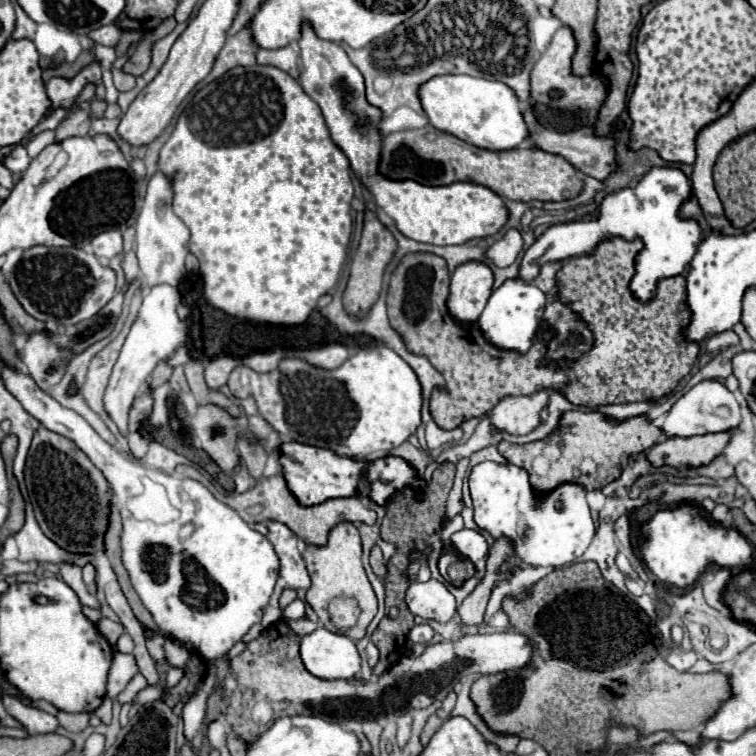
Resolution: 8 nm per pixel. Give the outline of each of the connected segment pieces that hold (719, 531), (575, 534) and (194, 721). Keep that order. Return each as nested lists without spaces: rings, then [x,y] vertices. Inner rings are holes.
[[[691,504],[659,510],[651,522],[643,526],[643,536],[645,540],[639,546],[643,562],[663,584],[677,588],[695,584],[695,580],[711,566],[747,566],[755,556],[755,550],[745,536],[741,536],[735,528],[725,528],[721,524],[699,518],[699,508]]]
[[[483,462],[471,470],[469,488],[477,526],[487,530],[493,538],[513,540],[517,558],[531,566],[569,566],[583,556],[595,536],[595,522],[585,500],[587,492],[577,484],[561,484],[551,494],[537,498],[523,468]]]
[[[197,690],[195,696],[185,704],[183,720],[185,720],[185,736],[187,738],[193,738],[197,734],[197,730],[203,726],[205,702],[207,702],[207,692],[205,690]]]

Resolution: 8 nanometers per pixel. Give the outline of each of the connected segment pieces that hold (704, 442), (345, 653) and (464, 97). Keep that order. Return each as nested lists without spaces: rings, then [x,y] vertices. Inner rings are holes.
[[[731,432],[705,434],[693,438],[667,438],[661,444],[655,444],[647,452],[651,466],[673,466],[673,468],[699,468],[713,462],[725,448]]]
[[[319,626],[313,634],[301,638],[301,660],[313,676],[355,678],[361,672],[361,658],[355,644],[343,636]]]
[[[467,74],[435,76],[419,86],[419,100],[429,124],[441,132],[485,150],[517,148],[527,138],[527,126],[517,96],[503,82],[473,78]]]

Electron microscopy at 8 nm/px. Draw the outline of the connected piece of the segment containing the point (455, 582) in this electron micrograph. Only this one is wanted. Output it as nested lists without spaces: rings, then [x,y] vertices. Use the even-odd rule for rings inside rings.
[[[451,542],[443,546],[437,566],[439,566],[439,574],[443,576],[443,580],[449,582],[451,586],[457,586],[457,588],[463,586],[465,580],[469,580],[477,574],[475,564],[467,556],[459,554]]]

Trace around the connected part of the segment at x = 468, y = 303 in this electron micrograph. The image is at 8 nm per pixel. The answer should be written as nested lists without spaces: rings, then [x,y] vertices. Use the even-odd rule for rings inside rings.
[[[465,262],[451,276],[451,294],[447,300],[449,312],[459,322],[477,322],[491,292],[493,272],[483,262]]]

